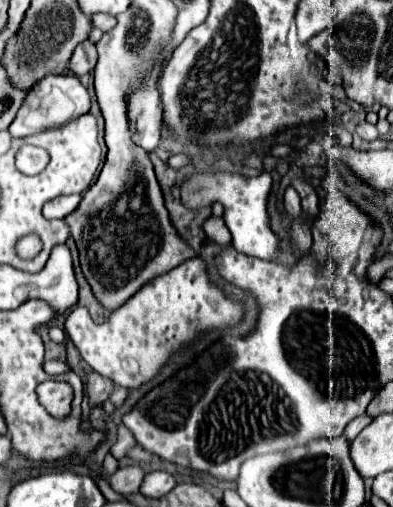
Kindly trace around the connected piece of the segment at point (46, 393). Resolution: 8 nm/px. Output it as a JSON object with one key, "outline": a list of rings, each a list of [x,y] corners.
{"outline":[[[46,380],[36,388],[38,402],[48,410],[48,414],[56,418],[66,418],[70,414],[72,388],[66,382]]]}

